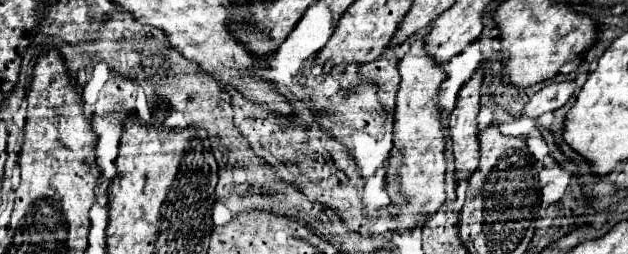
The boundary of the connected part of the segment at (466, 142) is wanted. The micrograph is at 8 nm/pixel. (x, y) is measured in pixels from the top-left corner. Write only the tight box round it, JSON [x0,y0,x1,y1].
[450,66,484,180]

